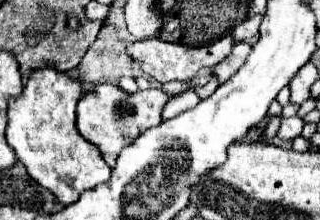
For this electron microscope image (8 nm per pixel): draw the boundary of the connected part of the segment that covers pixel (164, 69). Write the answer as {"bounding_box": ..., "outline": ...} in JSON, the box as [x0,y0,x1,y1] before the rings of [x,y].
{"bounding_box":[127,35,235,83],"outline":[[[225,35],[223,39],[219,39],[211,45],[205,45],[205,47],[189,47],[183,43],[165,43],[161,39],[149,39],[149,41],[129,43],[127,53],[133,57],[133,61],[137,61],[141,65],[141,69],[149,77],[153,77],[159,83],[169,83],[169,81],[189,81],[201,69],[217,65],[221,59],[225,59],[231,53],[233,45],[235,45],[233,35]]]}

